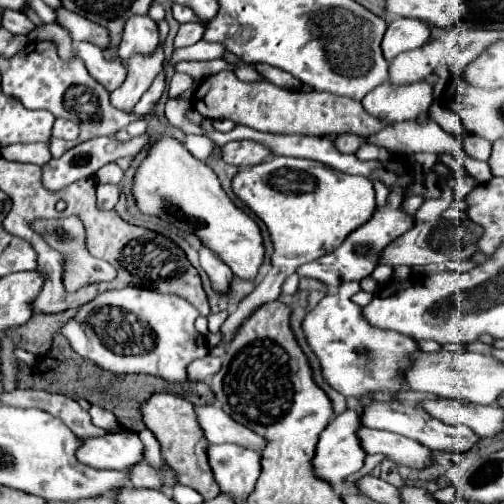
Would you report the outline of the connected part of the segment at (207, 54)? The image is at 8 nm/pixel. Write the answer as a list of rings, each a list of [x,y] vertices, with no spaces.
[[[197,41],[195,45],[175,49],[169,64],[173,67],[179,61],[213,61],[221,59],[225,53],[225,47],[221,43],[207,43],[207,41]]]

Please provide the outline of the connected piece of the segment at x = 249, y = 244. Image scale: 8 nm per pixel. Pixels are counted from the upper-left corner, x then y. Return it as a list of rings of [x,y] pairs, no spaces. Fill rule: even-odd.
[[[161,135],[139,163],[131,187],[137,211],[173,223],[179,231],[199,237],[239,279],[255,279],[263,261],[263,239],[257,223],[239,211],[219,185],[213,169],[193,159],[181,141]]]

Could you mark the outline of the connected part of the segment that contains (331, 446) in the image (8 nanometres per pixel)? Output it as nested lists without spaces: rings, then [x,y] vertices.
[[[353,409],[343,411],[341,415],[337,415],[319,435],[319,443],[315,449],[315,457],[311,461],[313,465],[313,473],[319,475],[319,479],[325,479],[325,483],[331,485],[339,485],[343,483],[349,475],[357,473],[363,467],[363,459],[365,459],[365,451],[361,449],[361,445],[357,443],[357,435],[355,431],[361,427],[359,415]]]

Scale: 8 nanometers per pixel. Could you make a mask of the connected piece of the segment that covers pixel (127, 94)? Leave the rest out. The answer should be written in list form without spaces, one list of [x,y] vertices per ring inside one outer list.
[[[157,47],[157,51],[151,57],[135,55],[133,59],[129,59],[129,67],[127,67],[129,73],[127,73],[125,83],[111,93],[113,107],[125,113],[133,113],[133,107],[137,105],[141,95],[147,91],[153,77],[161,71],[163,61],[165,59],[163,59],[161,47]]]

